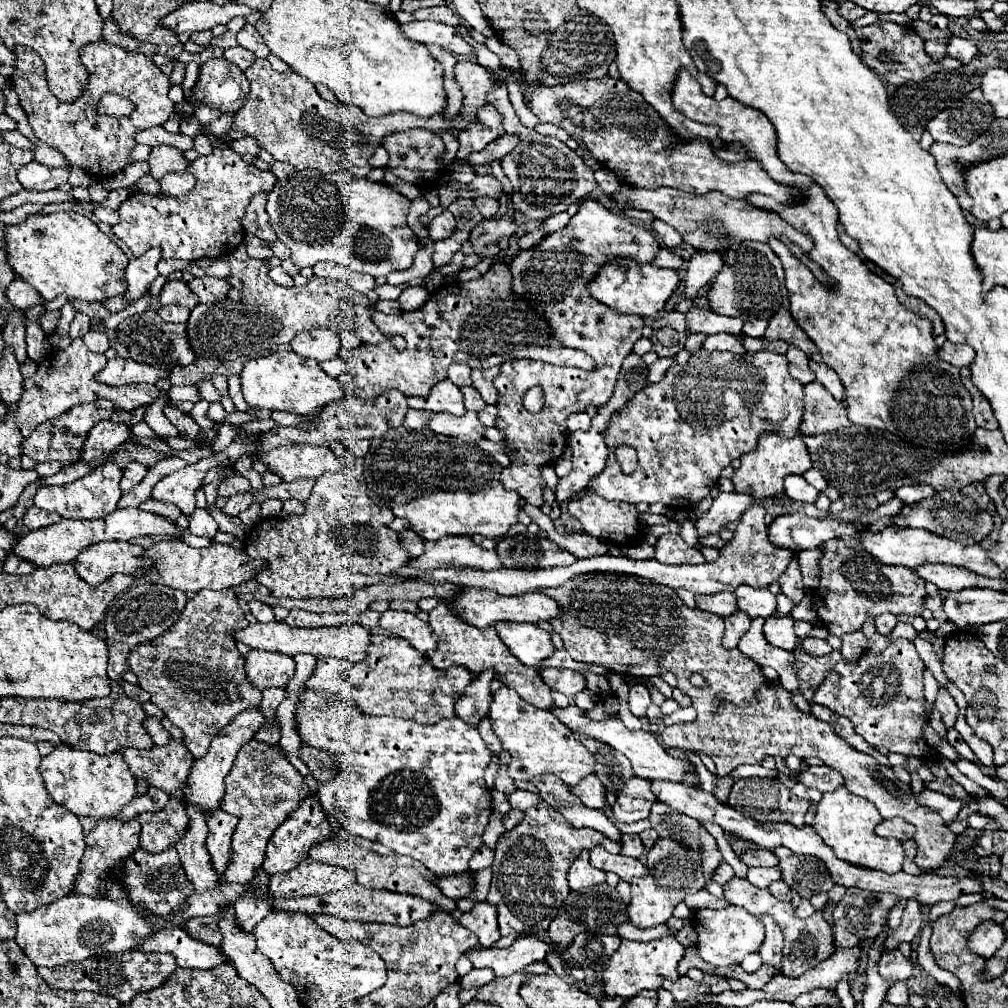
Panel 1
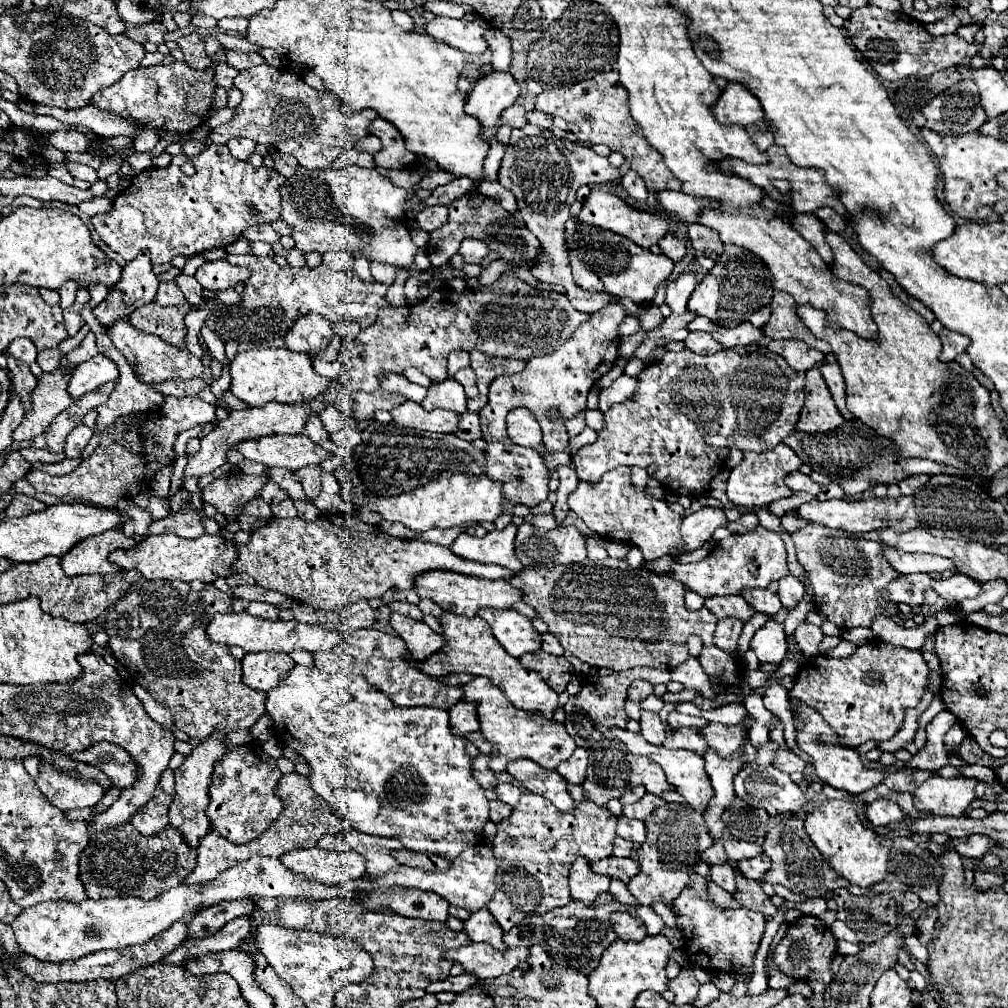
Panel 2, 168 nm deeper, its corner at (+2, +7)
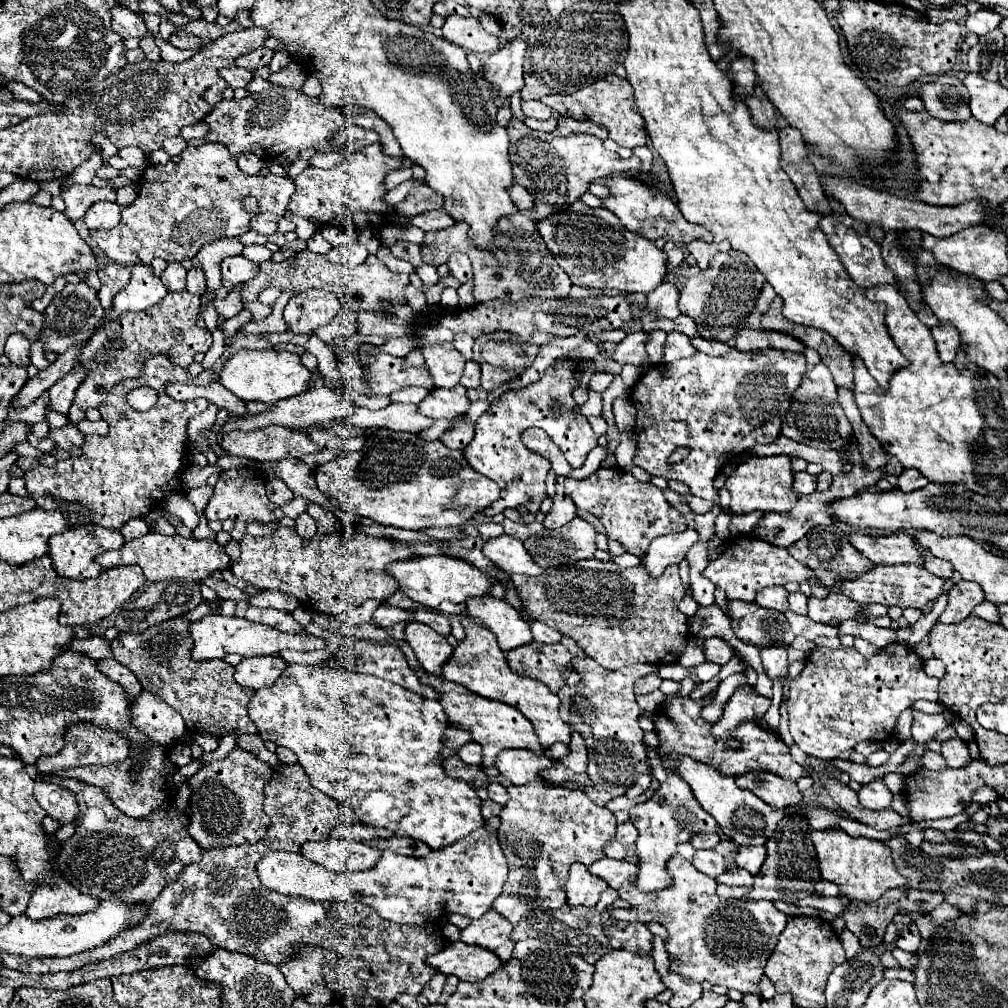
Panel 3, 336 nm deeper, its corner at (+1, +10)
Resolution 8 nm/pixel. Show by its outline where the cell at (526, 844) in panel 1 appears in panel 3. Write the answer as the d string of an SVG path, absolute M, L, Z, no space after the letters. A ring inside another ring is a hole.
M530 782L524 786L508 786L510 792L510 802L504 806L500 814L500 828L498 832L498 842L502 846L502 852L508 860L508 880L504 884L502 894L494 900L494 910L498 914L504 914L514 926L518 920L524 916L528 910L548 910L548 908L560 908L566 904L566 878L568 878L568 868L574 862L582 862L590 866L592 862L604 858L604 846L608 840L614 838L616 834L616 816L608 808L596 806L582 790L568 790L562 786L546 786L542 782Z

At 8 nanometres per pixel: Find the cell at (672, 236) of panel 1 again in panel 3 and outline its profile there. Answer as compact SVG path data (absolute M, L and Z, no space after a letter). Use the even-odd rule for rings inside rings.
M666 242L664 252L666 252L666 256L668 256L668 268L680 266L680 262L682 262L684 256L686 256L684 250L682 250L678 244L674 244L674 242Z

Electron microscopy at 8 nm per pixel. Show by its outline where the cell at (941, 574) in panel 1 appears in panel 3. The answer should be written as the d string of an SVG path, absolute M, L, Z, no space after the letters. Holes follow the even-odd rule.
M898 532L898 534L890 534L890 536L876 536L876 538L866 536L866 534L850 534L848 540L852 542L854 548L858 548L874 564L924 566L924 556L918 552L914 538L906 532Z

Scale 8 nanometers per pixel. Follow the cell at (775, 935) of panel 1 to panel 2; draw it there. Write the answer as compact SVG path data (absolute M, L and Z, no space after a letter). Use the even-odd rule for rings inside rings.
M737 875L735 883L737 883L735 897L741 901L743 907L755 909L755 911L763 913L765 917L773 917L775 907L773 907L770 897L762 890L758 881L745 879L745 877Z

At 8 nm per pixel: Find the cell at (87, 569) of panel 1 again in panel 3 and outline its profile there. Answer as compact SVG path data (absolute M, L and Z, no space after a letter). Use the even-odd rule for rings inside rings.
M82 524L76 526L74 530L66 530L62 534L56 534L50 538L50 558L54 562L54 568L60 576L66 578L74 578L74 580L84 580L84 578L96 578L102 572L102 566L96 562L96 556L106 552L106 550L114 550L124 546L124 536L116 530L108 530L102 526L94 526L94 524Z

